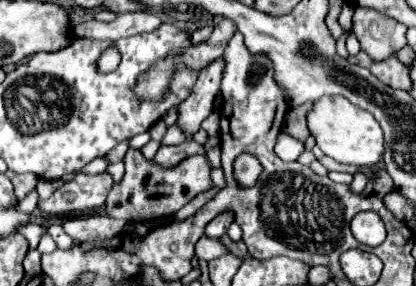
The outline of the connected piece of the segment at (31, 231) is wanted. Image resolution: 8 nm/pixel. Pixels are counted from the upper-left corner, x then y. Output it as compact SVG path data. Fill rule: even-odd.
M30 223L28 227L20 227L20 233L28 239L30 249L36 249L38 247L38 241L40 241L40 237L44 233L44 227L42 225L36 225L36 223Z

